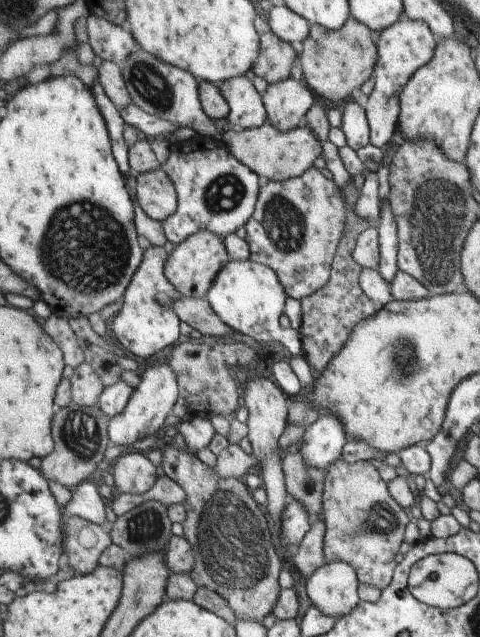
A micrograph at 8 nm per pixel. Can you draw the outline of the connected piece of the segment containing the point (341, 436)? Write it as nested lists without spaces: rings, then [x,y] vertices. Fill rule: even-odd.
[[[318,415],[315,422],[305,427],[297,452],[301,454],[305,466],[325,472],[329,464],[339,458],[345,442],[345,431],[339,418]]]

